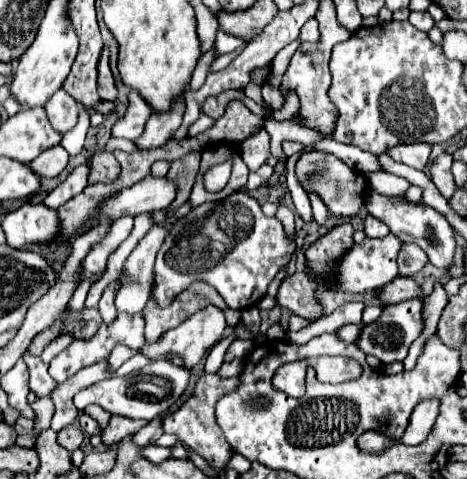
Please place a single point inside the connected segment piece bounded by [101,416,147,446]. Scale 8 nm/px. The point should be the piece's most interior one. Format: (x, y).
(119, 427)

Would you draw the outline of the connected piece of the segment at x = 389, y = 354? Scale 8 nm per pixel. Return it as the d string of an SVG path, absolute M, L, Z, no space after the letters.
M407 300L403 304L395 304L395 306L385 306L381 316L371 322L365 324L361 328L361 334L357 338L357 346L365 352L371 354L375 358L379 358L383 364L391 364L395 360L405 360L409 346L419 338L419 334L423 332L423 302L421 300Z

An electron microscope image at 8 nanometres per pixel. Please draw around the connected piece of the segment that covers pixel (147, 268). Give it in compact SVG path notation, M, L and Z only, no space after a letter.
M151 226L145 238L137 244L125 264L125 282L117 292L115 306L121 312L141 312L149 300L149 290L153 282L153 262L167 238L167 226Z

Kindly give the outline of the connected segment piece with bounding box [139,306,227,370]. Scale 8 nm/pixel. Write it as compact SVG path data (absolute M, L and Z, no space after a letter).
M207 306L201 312L195 312L193 316L189 316L181 326L173 328L171 332L167 332L167 336L163 336L161 340L157 340L155 344L145 344L139 352L143 356L147 356L149 360L169 360L169 354L179 354L183 358L183 368L191 370L193 366L199 364L199 360L205 356L205 352L217 344L223 338L225 332L225 316L217 306Z

